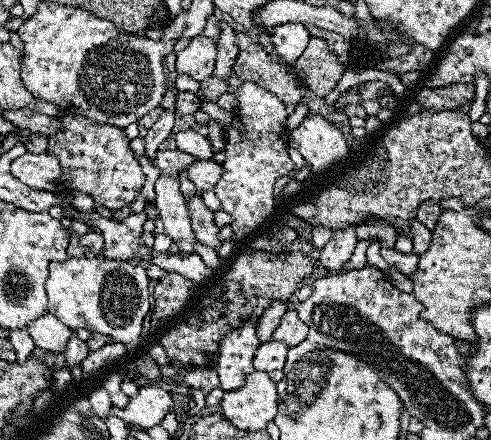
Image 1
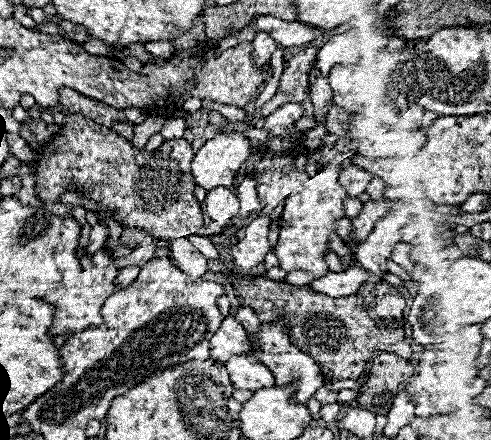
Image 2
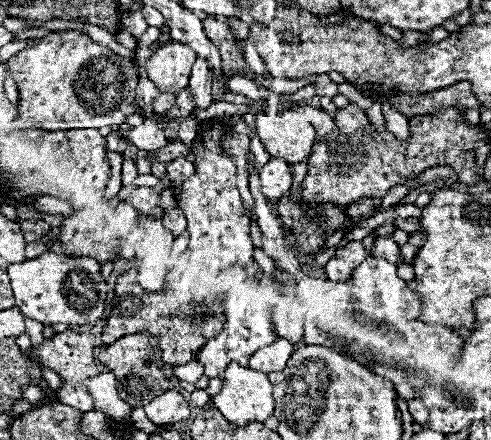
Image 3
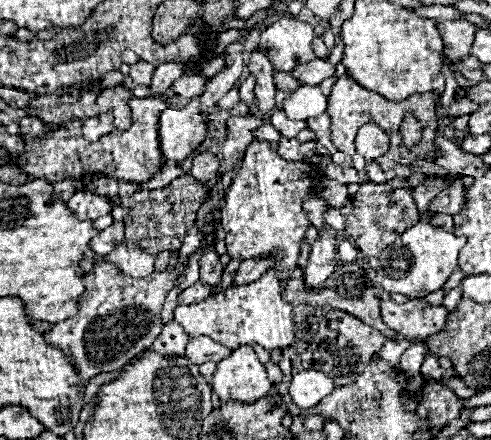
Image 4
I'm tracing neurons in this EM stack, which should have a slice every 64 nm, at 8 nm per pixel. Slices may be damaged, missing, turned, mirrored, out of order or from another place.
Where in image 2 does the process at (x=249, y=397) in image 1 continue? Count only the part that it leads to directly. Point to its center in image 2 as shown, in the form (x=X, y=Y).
(x=270, y=418)

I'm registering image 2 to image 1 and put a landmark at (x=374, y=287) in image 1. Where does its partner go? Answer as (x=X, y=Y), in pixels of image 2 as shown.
(x=150, y=290)

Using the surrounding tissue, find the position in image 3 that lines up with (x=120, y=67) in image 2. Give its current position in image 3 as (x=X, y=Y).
(x=413, y=50)

